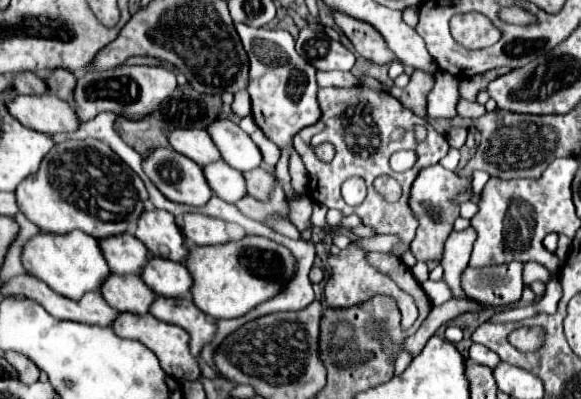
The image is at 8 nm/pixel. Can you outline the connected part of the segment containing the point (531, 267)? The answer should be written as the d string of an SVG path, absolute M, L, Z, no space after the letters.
M526 263L524 265L524 283L530 285L534 281L542 281L542 283L548 283L554 275L546 269L546 267L540 267L540 263Z

